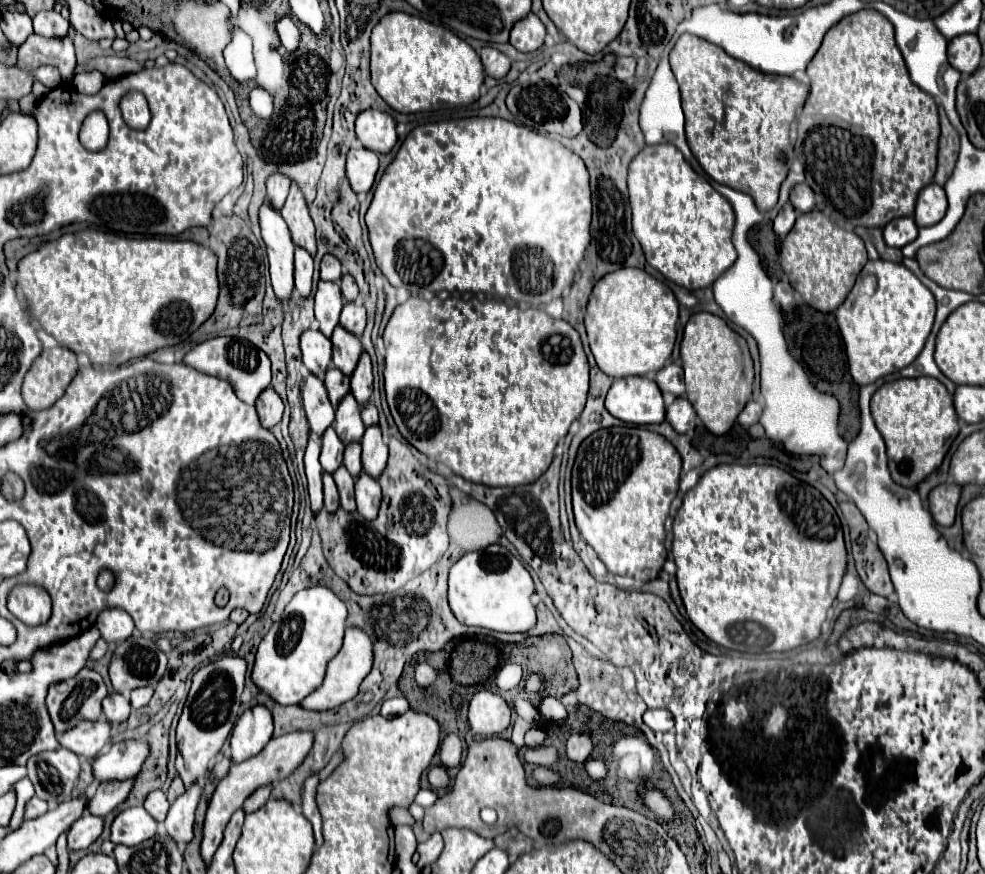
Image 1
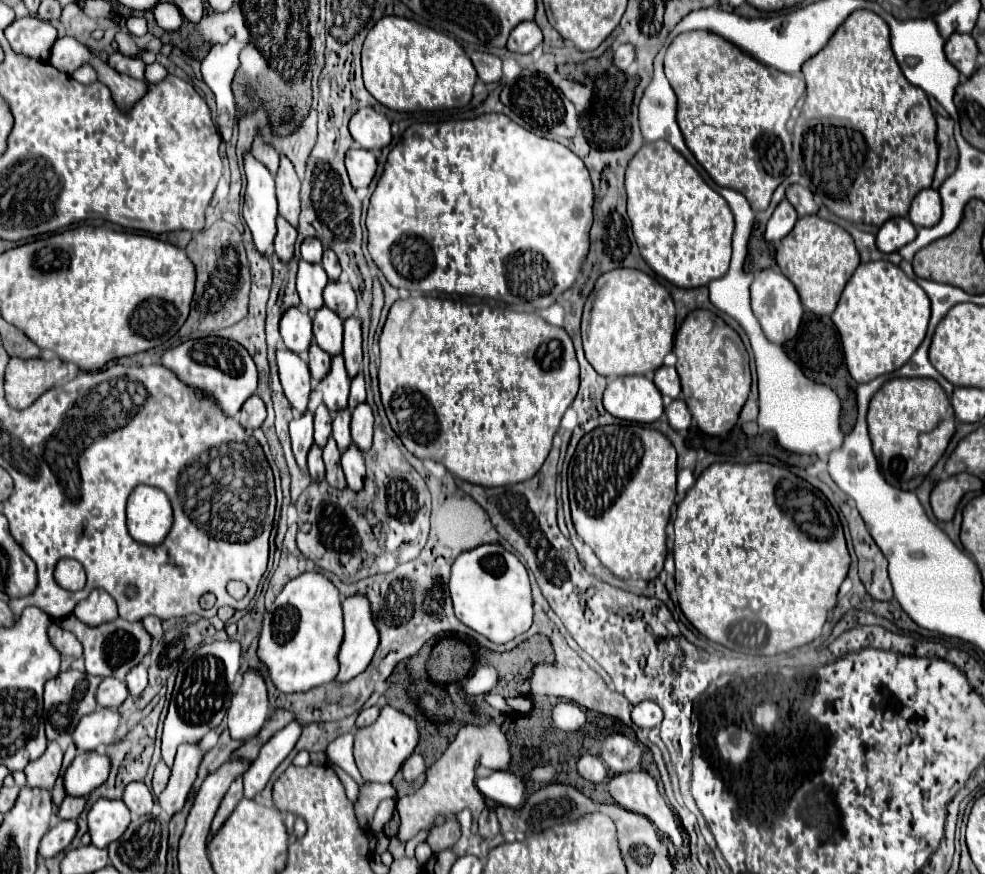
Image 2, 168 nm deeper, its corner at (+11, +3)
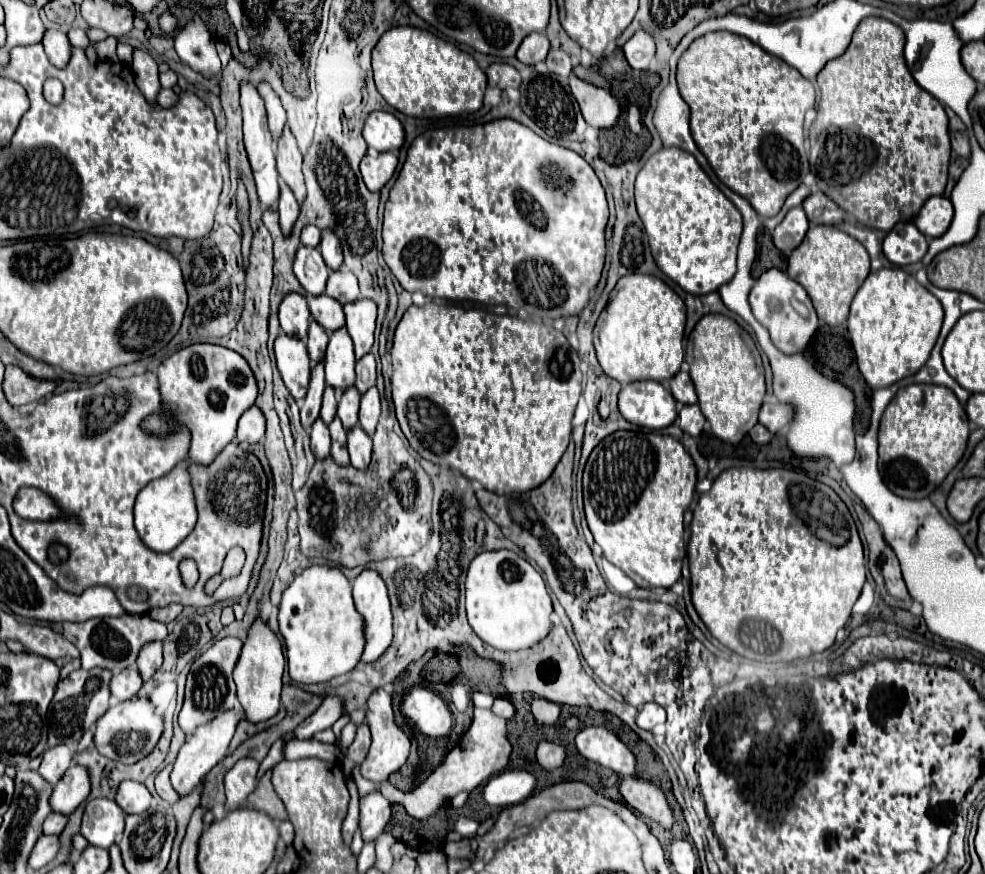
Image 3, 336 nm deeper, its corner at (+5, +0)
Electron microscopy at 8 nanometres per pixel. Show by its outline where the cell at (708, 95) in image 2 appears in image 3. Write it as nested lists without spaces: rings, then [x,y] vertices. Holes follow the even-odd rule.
[[[713,31],[713,33],[707,33],[703,37],[695,39],[689,45],[689,49],[683,53],[683,57],[679,59],[679,65],[677,65],[677,83],[679,83],[681,97],[691,107],[691,133],[693,133],[693,139],[695,139],[697,147],[701,149],[701,153],[711,163],[711,167],[717,173],[717,177],[729,189],[733,189],[735,193],[739,193],[741,197],[745,197],[753,205],[753,209],[757,211],[757,215],[761,215],[761,217],[775,217],[781,211],[787,195],[791,195],[803,183],[803,177],[809,171],[809,155],[807,155],[807,151],[803,147],[803,141],[805,141],[805,137],[803,137],[803,119],[805,119],[805,113],[815,107],[815,97],[817,95],[815,95],[813,83],[809,79],[805,79],[799,71],[791,69],[785,61],[779,61],[779,57],[769,55],[767,51],[763,51],[753,41],[749,41],[749,39],[741,37],[741,35],[733,35],[729,31]]]

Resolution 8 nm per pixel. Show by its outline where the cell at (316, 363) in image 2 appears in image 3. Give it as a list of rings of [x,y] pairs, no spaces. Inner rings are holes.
[[[311,319],[311,325],[309,325],[309,341],[307,341],[307,349],[309,349],[309,357],[311,361],[321,361],[325,359],[325,349],[327,349],[327,341],[329,341],[329,335],[327,331]]]

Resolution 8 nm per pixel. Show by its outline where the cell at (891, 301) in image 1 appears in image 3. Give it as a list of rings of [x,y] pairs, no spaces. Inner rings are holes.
[[[879,269],[857,291],[847,323],[861,375],[873,389],[881,389],[915,375],[927,363],[943,325],[943,307],[903,269]]]

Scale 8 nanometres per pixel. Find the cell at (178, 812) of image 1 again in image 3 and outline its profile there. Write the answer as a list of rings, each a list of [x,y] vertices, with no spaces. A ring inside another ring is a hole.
[[[235,711],[221,713],[219,717],[215,717],[207,725],[201,725],[199,729],[195,729],[195,733],[185,741],[185,745],[179,749],[177,761],[175,761],[173,771],[171,771],[171,783],[173,783],[173,787],[177,789],[179,795],[191,793],[201,783],[201,779],[227,755],[229,743],[231,743],[233,733],[235,733],[235,727],[241,719],[243,719],[243,715],[235,713]]]

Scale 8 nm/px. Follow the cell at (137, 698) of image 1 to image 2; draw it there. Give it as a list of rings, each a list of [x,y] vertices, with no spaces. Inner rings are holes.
[[[139,664],[127,674],[127,688],[131,696],[139,696],[145,690],[145,686],[147,686],[147,668]]]

